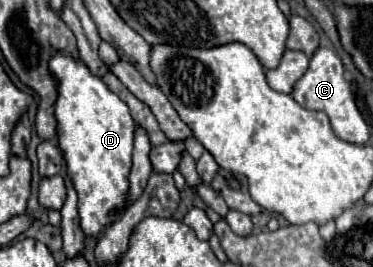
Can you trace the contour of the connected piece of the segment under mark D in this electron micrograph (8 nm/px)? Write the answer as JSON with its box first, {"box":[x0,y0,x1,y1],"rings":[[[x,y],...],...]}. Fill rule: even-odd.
{"box":[49,53,135,237],"rings":[[[53,53],[49,59],[49,73],[57,81],[57,101],[55,101],[57,145],[65,159],[65,175],[73,181],[73,187],[79,197],[81,227],[85,235],[101,237],[103,229],[109,227],[119,217],[115,215],[115,207],[119,207],[119,203],[123,203],[123,195],[127,195],[127,175],[131,171],[135,121],[131,119],[127,105],[103,83],[101,77],[93,75],[81,59],[63,53]]]}

